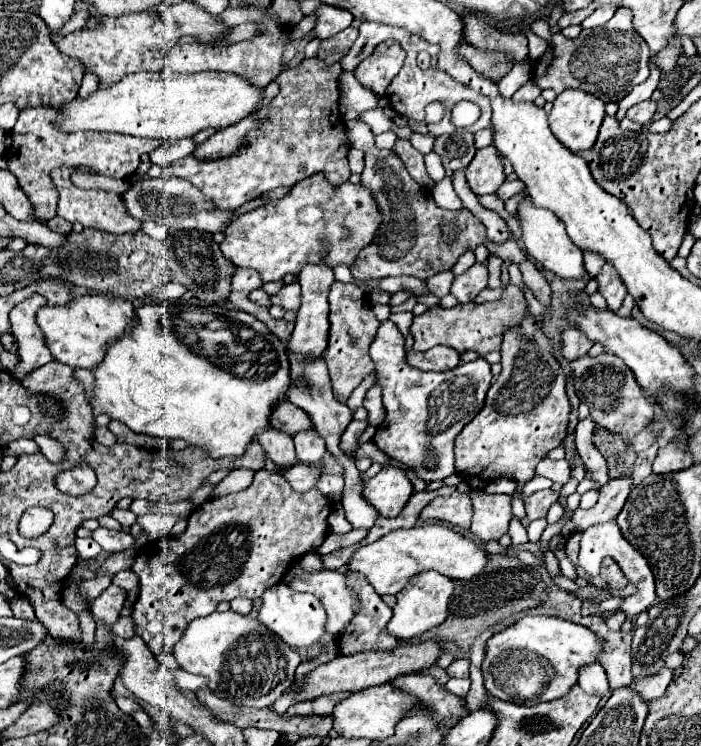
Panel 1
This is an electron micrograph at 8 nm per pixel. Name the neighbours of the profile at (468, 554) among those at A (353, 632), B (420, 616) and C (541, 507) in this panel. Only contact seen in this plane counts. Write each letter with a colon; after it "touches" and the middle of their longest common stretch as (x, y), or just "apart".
A: touches (367, 580)
B: touches (425, 571)
C: apart

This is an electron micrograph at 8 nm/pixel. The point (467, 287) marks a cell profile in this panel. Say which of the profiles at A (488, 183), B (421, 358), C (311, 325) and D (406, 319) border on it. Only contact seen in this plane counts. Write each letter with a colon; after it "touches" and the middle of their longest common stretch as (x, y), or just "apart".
A: apart
B: apart
C: apart
D: apart

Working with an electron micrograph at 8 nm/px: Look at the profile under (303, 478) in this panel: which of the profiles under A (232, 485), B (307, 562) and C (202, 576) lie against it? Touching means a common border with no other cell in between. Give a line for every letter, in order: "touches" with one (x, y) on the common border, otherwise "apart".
A: apart
B: apart
C: touches (290, 484)

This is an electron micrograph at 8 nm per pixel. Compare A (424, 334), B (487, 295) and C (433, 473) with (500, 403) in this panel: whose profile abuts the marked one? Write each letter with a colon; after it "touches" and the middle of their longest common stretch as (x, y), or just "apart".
A: touches (510, 328)
B: apart
C: touches (469, 423)

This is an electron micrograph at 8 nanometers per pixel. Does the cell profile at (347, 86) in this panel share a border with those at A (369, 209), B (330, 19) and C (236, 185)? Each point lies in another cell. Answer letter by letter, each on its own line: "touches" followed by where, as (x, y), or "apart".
A: apart
B: apart
C: touches (338, 98)

